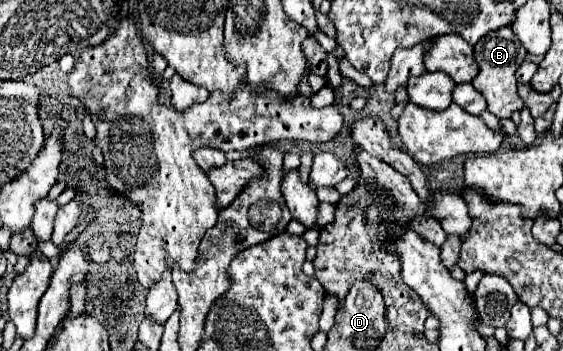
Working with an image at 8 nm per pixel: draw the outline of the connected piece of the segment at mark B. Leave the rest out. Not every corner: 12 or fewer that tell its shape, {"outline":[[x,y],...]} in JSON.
{"outline":[[509,26],[475,44],[471,82],[489,112],[509,118],[523,108],[515,70],[525,48]]}

